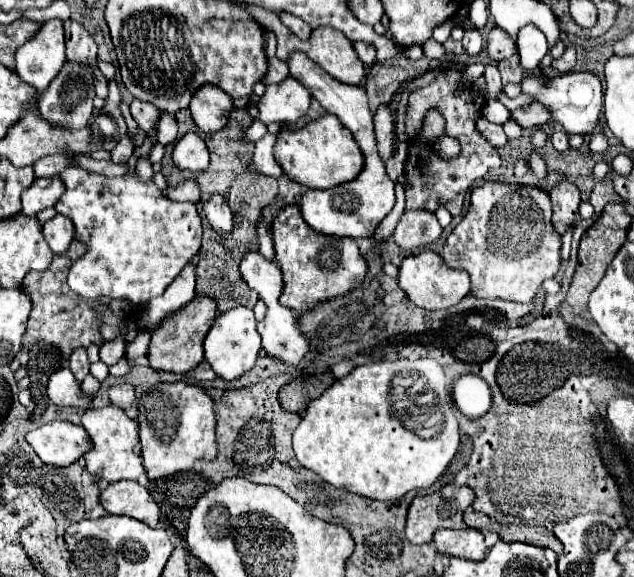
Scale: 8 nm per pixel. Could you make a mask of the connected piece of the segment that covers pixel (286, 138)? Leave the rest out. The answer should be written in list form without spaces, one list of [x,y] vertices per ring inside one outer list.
[[[332,114],[312,120],[306,126],[296,128],[296,130],[282,128],[278,134],[276,146],[274,146],[274,158],[282,166],[282,170],[288,178],[292,178],[294,182],[298,182],[306,188],[340,186],[340,184],[352,180],[354,174],[360,174],[360,166],[364,160],[350,130],[346,126],[342,126],[342,122]]]

